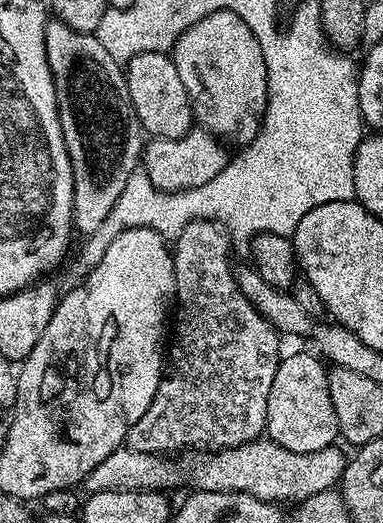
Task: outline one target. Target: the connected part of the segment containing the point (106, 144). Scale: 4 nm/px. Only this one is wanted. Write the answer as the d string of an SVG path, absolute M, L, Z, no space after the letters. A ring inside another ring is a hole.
M50 20L46 23L46 35L44 36L44 44L46 45L46 55L48 56L48 68L54 77L54 91L56 92L56 100L58 101L58 119L60 120L60 128L64 136L64 144L66 151L70 157L72 164L72 176L74 177L74 220L73 225L83 230L83 235L89 236L93 230L100 228L100 224L104 224L104 220L108 216L108 212L112 212L112 208L116 204L116 200L120 200L120 192L124 192L124 184L128 180L130 174L135 173L143 155L144 147L144 131L138 124L138 117L134 115L134 110L130 107L130 97L128 96L128 88L126 87L126 75L123 67L112 56L108 56L108 51L104 49L104 44L100 44L100 40L94 34L85 34L84 32L76 32L76 28L68 28L68 24L57 20Z

